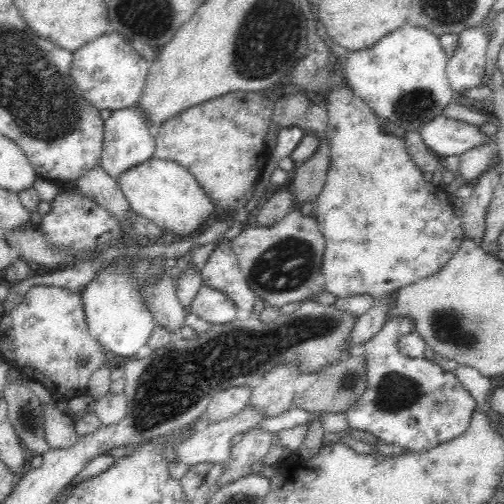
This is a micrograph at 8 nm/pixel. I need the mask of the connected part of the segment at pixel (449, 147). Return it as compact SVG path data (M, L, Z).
M434 116L417 130L425 146L441 160L446 156L462 154L482 142L496 141L478 131L476 125L444 117Z

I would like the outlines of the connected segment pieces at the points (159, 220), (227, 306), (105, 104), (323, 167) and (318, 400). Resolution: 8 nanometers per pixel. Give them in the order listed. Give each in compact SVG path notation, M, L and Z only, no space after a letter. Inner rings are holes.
M152 156L126 169L116 180L132 211L183 240L188 240L192 232L204 229L204 220L214 212L213 201L196 183L194 175L172 160Z
M202 285L188 312L215 325L232 322L237 309L235 302L225 292Z
M120 34L98 36L73 52L70 70L82 96L98 110L110 111L136 105L144 90L151 63L130 46Z
M325 135L319 136L316 152L296 168L293 182L289 185L295 202L305 204L316 201L326 182L330 163L329 140Z
M360 352L341 358L326 370L318 373L316 381L302 394L295 394L292 405L309 413L344 413L358 400L366 388L364 364L364 357Z

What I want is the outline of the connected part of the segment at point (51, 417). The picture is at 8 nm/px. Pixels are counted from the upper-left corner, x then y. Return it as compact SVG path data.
M45 404L44 432L47 443L52 449L73 445L80 437L74 430L75 421L67 413L60 413L56 405Z

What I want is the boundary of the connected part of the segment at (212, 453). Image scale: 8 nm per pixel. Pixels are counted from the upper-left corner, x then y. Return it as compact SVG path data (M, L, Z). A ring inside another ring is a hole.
M251 405L239 410L236 414L230 416L230 418L224 418L215 423L210 423L201 429L198 429L191 437L188 437L185 441L182 441L175 447L177 454L177 460L192 466L198 463L216 463L224 466L230 458L231 442L234 436L240 433L246 433L248 430L252 430L259 426L259 424L268 416L263 414L261 410L253 408Z

